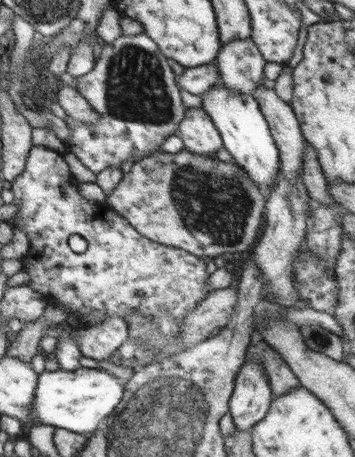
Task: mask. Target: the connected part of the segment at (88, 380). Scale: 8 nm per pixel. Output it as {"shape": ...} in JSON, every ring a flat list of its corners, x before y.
{"shape":[[98,368,44,370,37,378,32,409,39,424,52,425,87,437,103,427,106,417,122,401,122,395,125,395,124,381]]}

